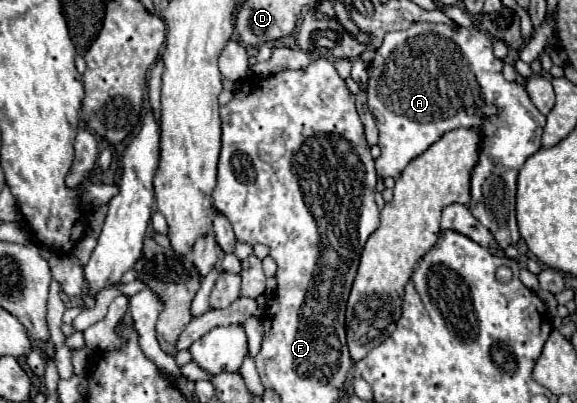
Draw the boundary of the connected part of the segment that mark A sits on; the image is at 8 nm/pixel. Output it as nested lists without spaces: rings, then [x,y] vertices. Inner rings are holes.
[[[419,23],[411,25],[405,31],[385,35],[383,45],[377,49],[369,65],[367,81],[367,105],[375,117],[381,137],[381,159],[377,159],[375,163],[377,175],[381,177],[397,179],[411,159],[421,155],[429,147],[429,143],[435,143],[451,129],[467,127],[479,131],[479,161],[471,171],[469,209],[491,231],[499,249],[507,249],[509,245],[517,245],[519,241],[519,231],[515,223],[517,173],[527,161],[527,157],[541,149],[541,133],[545,127],[545,115],[537,111],[527,91],[519,83],[509,83],[503,77],[503,65],[505,61],[493,55],[491,37],[445,35],[443,25]]]

